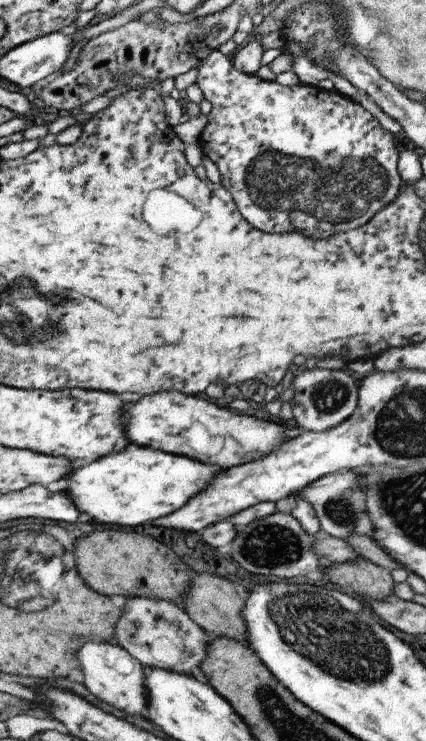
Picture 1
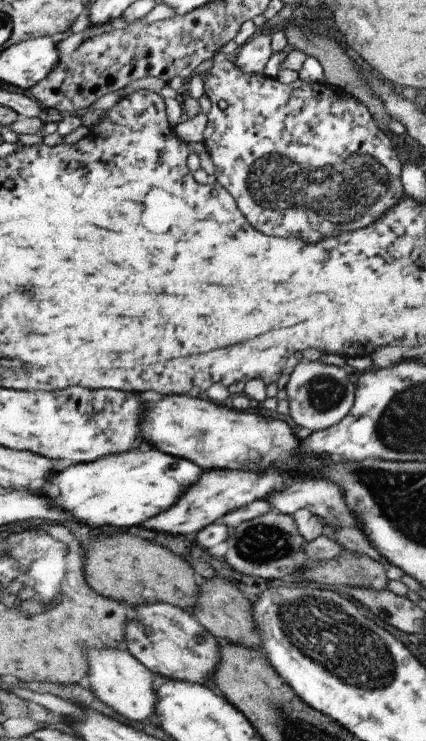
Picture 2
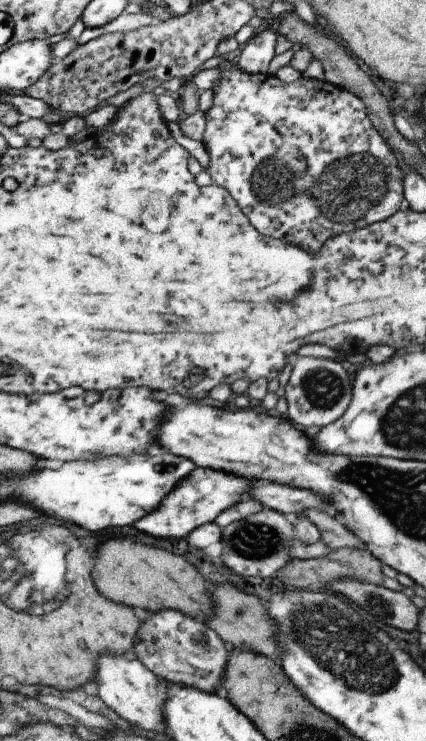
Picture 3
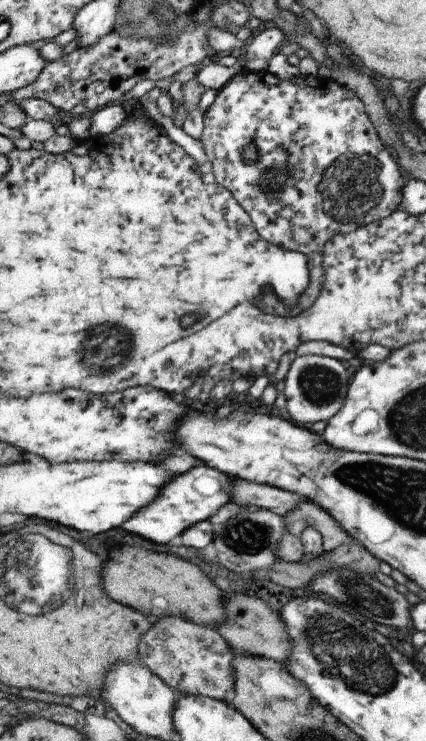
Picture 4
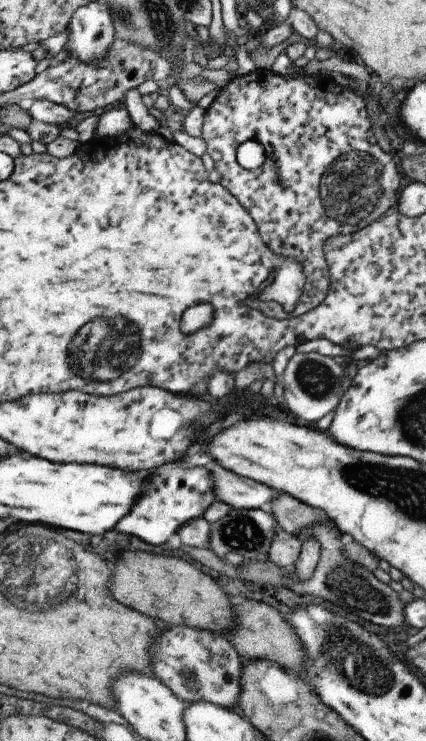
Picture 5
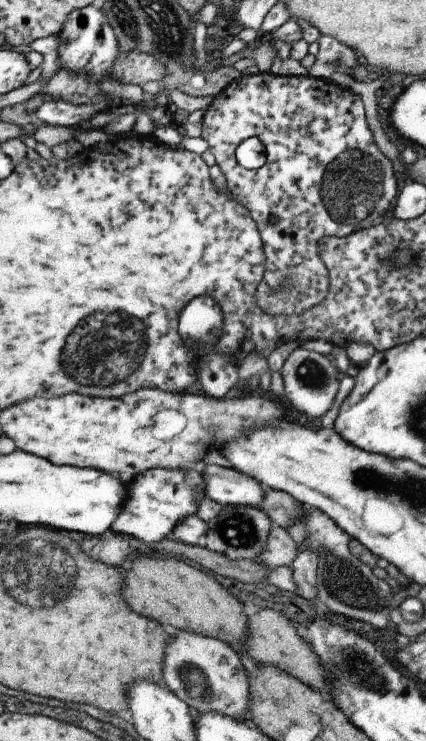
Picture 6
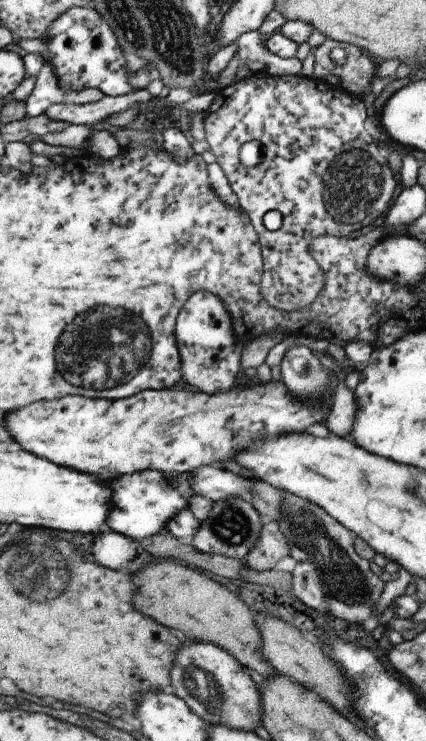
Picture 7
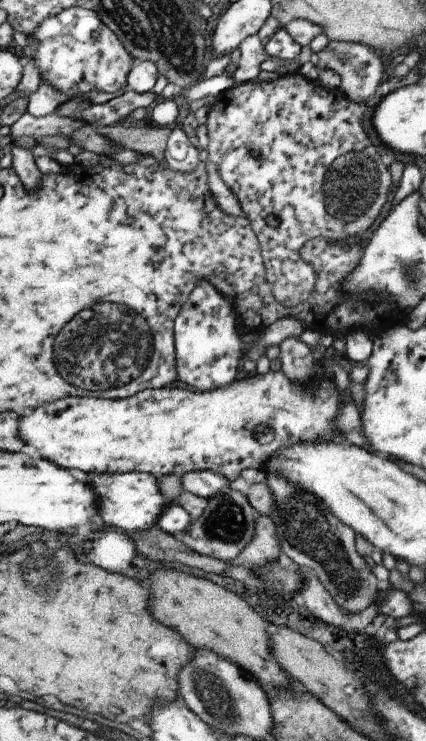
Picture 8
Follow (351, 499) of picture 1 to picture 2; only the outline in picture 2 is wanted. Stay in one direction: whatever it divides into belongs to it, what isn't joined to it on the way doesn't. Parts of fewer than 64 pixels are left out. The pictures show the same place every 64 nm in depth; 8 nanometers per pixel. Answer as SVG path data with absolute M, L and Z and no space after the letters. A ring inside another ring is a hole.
M323 479L294 481L291 485L282 487L279 491L268 495L266 500L270 503L272 510L278 510L291 517L297 510L306 509L315 514L316 517L320 517L324 525L361 528L353 513L349 511L340 487Z

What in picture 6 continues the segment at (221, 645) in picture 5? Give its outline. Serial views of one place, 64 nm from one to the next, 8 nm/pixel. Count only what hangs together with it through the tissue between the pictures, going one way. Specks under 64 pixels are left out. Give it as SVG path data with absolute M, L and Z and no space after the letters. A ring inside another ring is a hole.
M182 631L165 648L163 684L193 712L215 712L244 722L251 703L247 667L238 652L223 641Z

